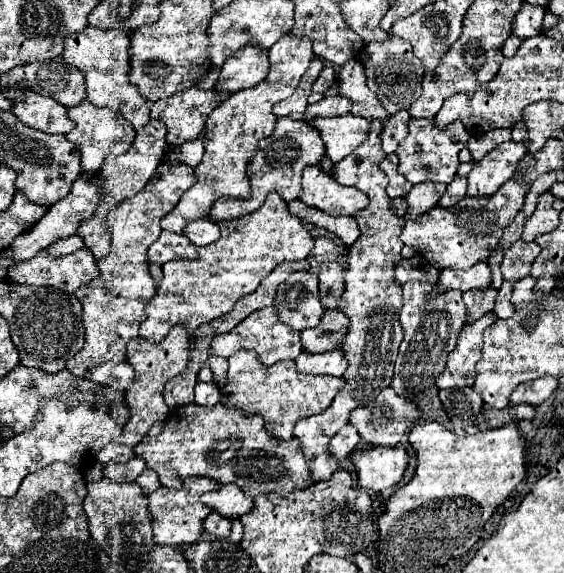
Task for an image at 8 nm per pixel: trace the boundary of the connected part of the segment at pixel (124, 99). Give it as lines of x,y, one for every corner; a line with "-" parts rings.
88,25
82,33
74,33
66,37
62,57
70,65
74,65
78,71
82,71
84,81
86,81
86,95
90,103
118,111
138,131
146,127
146,123
150,121
150,109
148,109
148,101
142,99
140,91
132,87
132,83
128,81
128,73
130,73
128,47
130,47
130,31
96,29

